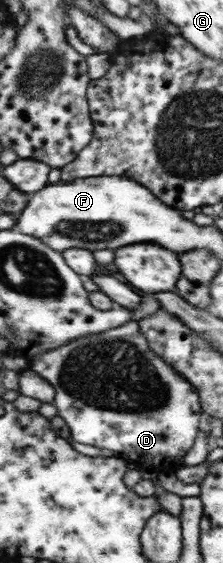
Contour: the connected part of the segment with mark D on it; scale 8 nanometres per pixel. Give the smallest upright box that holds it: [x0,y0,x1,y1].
[30,321,205,465]

